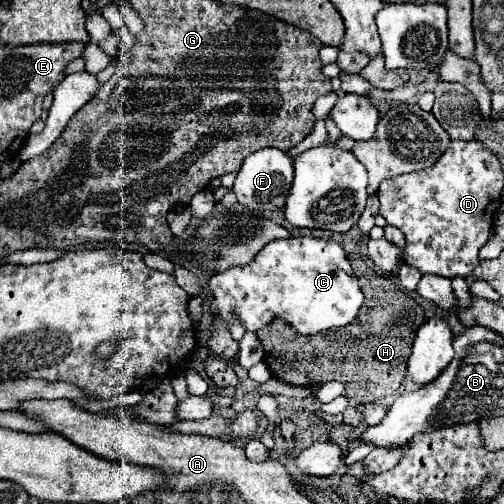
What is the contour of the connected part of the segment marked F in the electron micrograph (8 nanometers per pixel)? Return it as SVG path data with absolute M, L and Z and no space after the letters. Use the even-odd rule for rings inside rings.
M266 147L266 149L260 149L252 155L248 155L236 175L236 181L234 181L234 195L238 199L238 203L254 213L254 215L266 215L266 213L274 213L274 211L282 211L284 209L284 203L286 203L286 195L290 191L290 185L292 185L292 179L294 179L294 165L292 165L292 159L280 151L280 149L274 149L274 147Z

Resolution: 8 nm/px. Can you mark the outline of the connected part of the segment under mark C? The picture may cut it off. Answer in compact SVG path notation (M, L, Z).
M316 237L276 239L268 243L252 263L230 267L214 275L210 289L214 293L212 311L228 325L232 325L232 311L238 313L248 331L262 329L272 317L282 317L292 323L298 333L314 335L348 325L364 301L344 249L330 239Z

